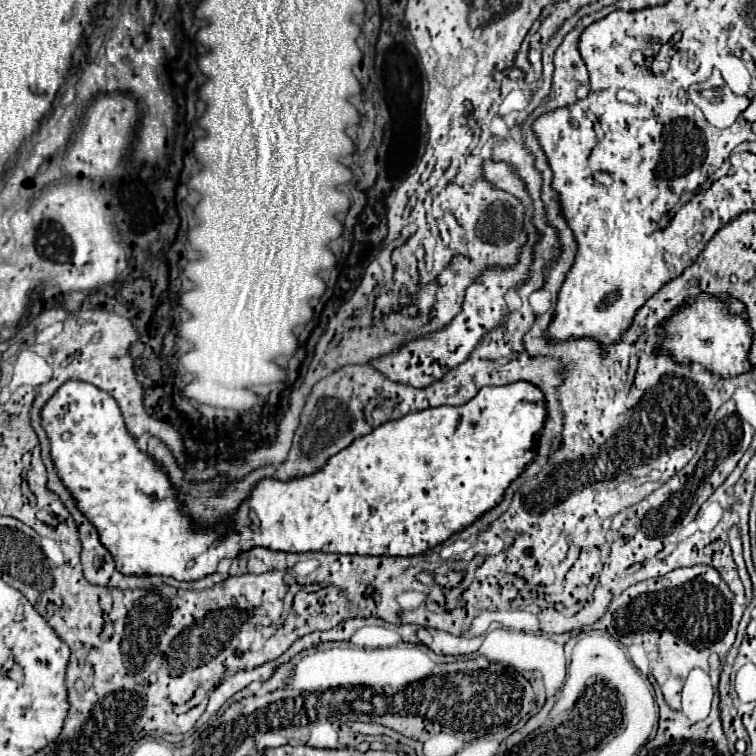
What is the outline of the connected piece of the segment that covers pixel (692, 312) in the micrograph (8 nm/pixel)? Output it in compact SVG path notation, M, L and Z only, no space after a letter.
M700 293L692 303L681 307L679 315L670 319L667 331L671 339L665 341L665 351L677 361L699 363L715 375L739 375L749 371L747 349L751 345L751 329L743 317L743 305L737 299L711 299L707 293Z

